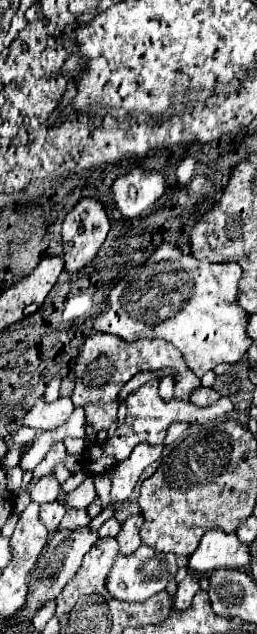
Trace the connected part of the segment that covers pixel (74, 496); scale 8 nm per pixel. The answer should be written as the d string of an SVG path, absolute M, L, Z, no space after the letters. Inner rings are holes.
M87 479L87 481L83 481L77 489L73 489L73 491L69 491L69 493L63 493L63 501L65 501L65 505L69 505L69 507L83 507L83 509L87 509L87 505L93 501L97 497L97 493L95 493L95 487L93 487L93 483Z

